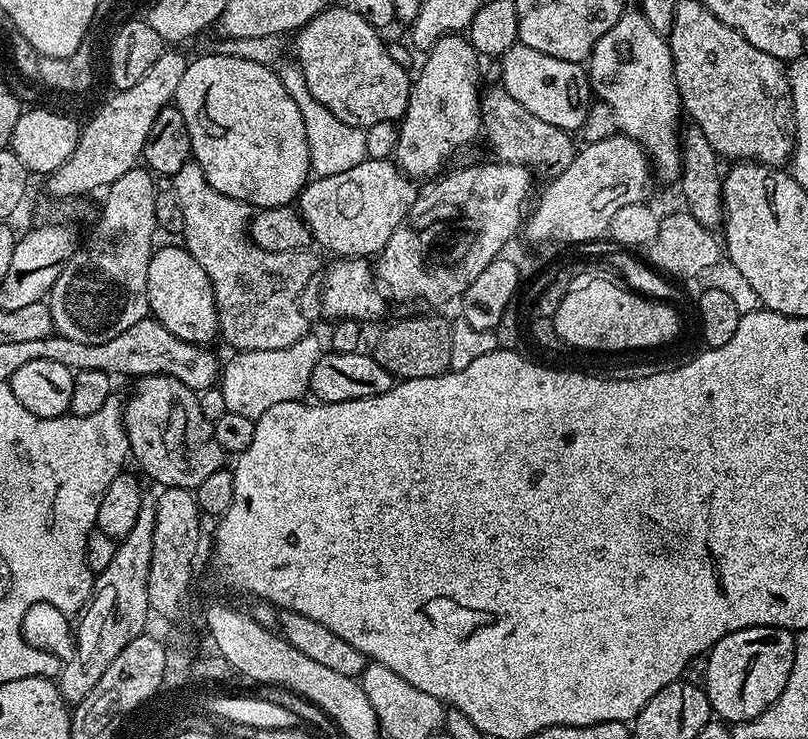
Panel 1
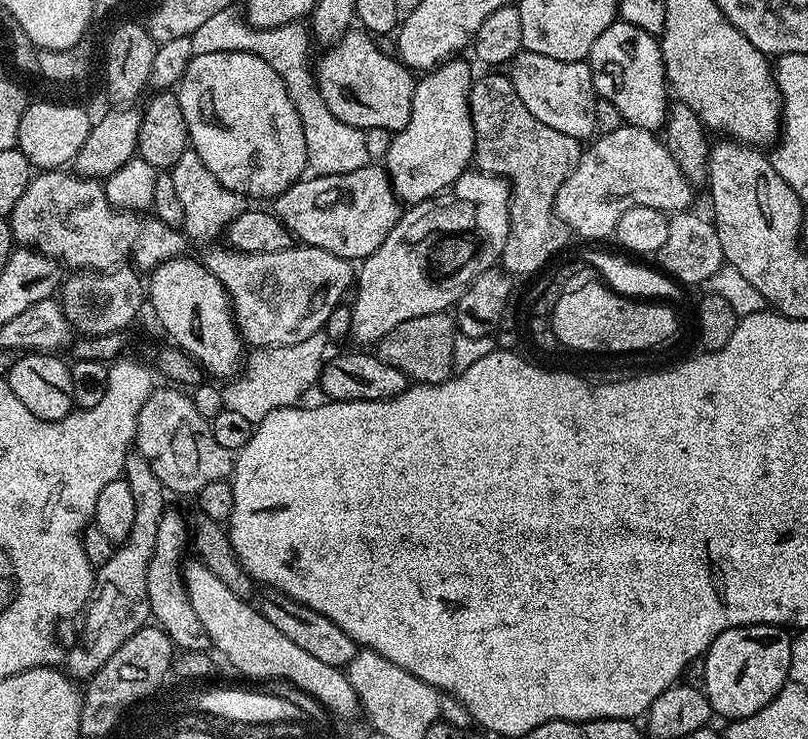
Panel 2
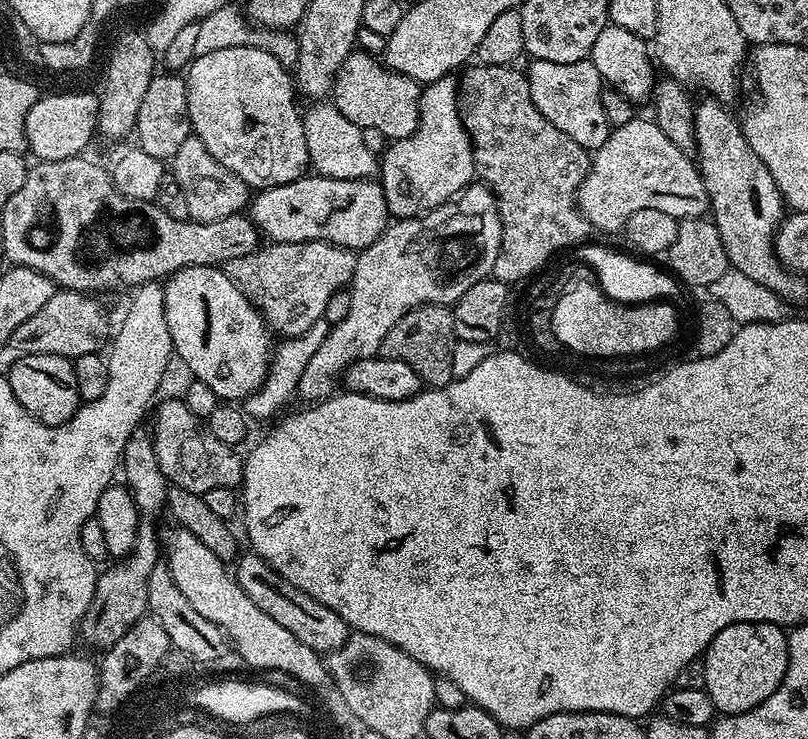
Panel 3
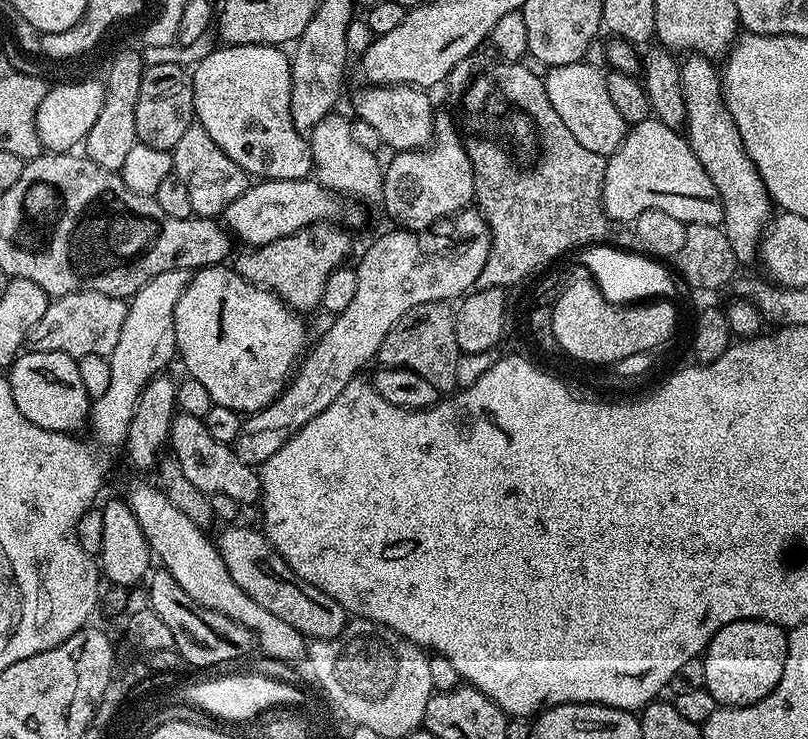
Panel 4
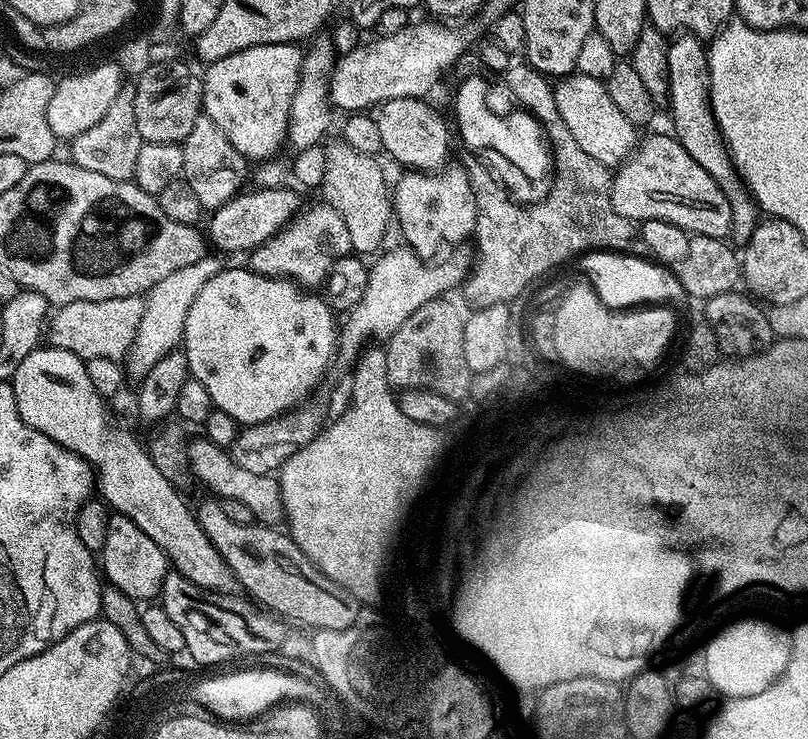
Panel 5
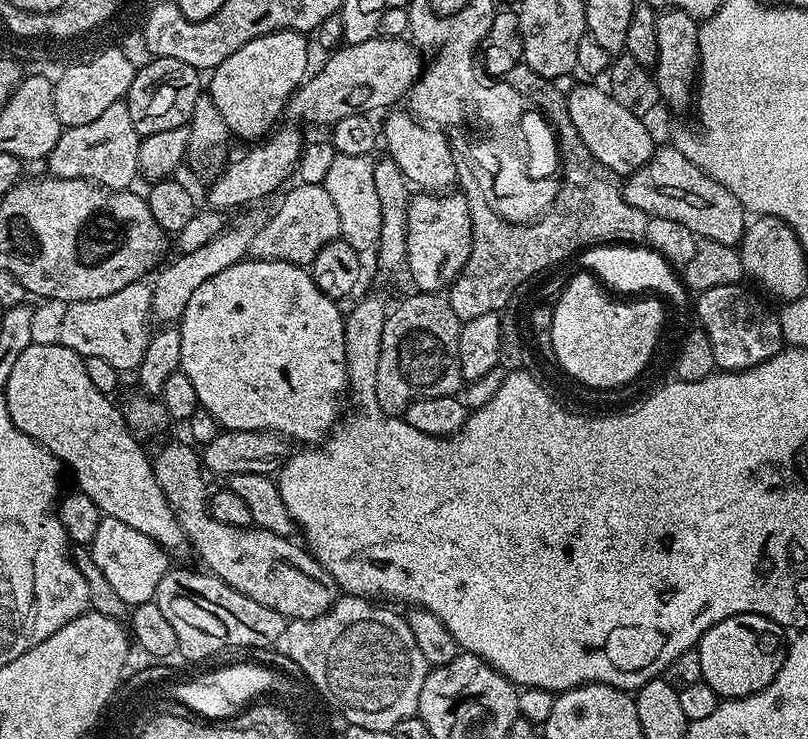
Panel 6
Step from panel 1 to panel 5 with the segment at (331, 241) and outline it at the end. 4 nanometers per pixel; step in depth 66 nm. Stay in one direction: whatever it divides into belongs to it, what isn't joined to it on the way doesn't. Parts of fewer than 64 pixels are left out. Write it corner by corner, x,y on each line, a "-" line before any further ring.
281,186
279,188
253,187
253,192
241,191
232,196
221,208
211,209
206,227
206,240
216,248
225,248
228,252
247,254
257,248
266,238
283,228
301,207
300,196
295,187

